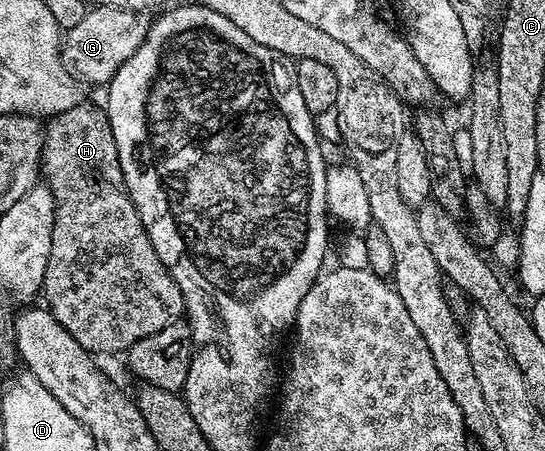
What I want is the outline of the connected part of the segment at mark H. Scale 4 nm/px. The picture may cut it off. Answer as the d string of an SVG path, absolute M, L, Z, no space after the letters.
M83 100L45 123L40 174L54 197L52 252L41 289L44 298L46 294L45 309L53 318L94 356L121 355L136 340L144 340L144 336L152 336L152 332L179 321L186 308L180 284L172 280L170 270L164 268L156 248L152 248L152 240L148 240L148 232L126 187L116 140L101 105L93 106L89 100Z

